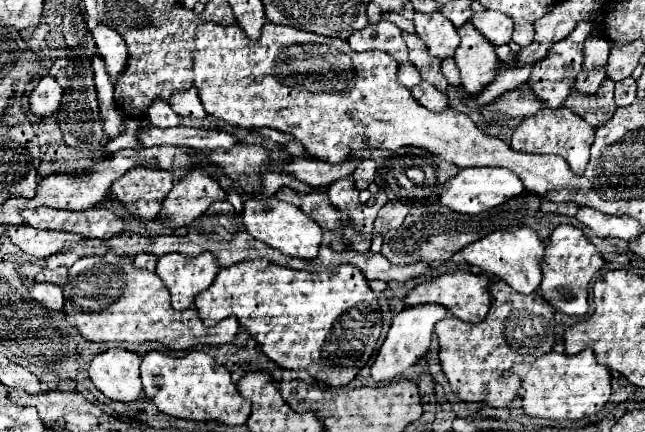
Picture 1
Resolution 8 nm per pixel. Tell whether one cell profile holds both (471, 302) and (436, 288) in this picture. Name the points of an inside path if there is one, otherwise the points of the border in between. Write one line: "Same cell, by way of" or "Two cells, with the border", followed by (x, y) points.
Same cell, by way of (475, 301), (473, 289), (439, 282)

